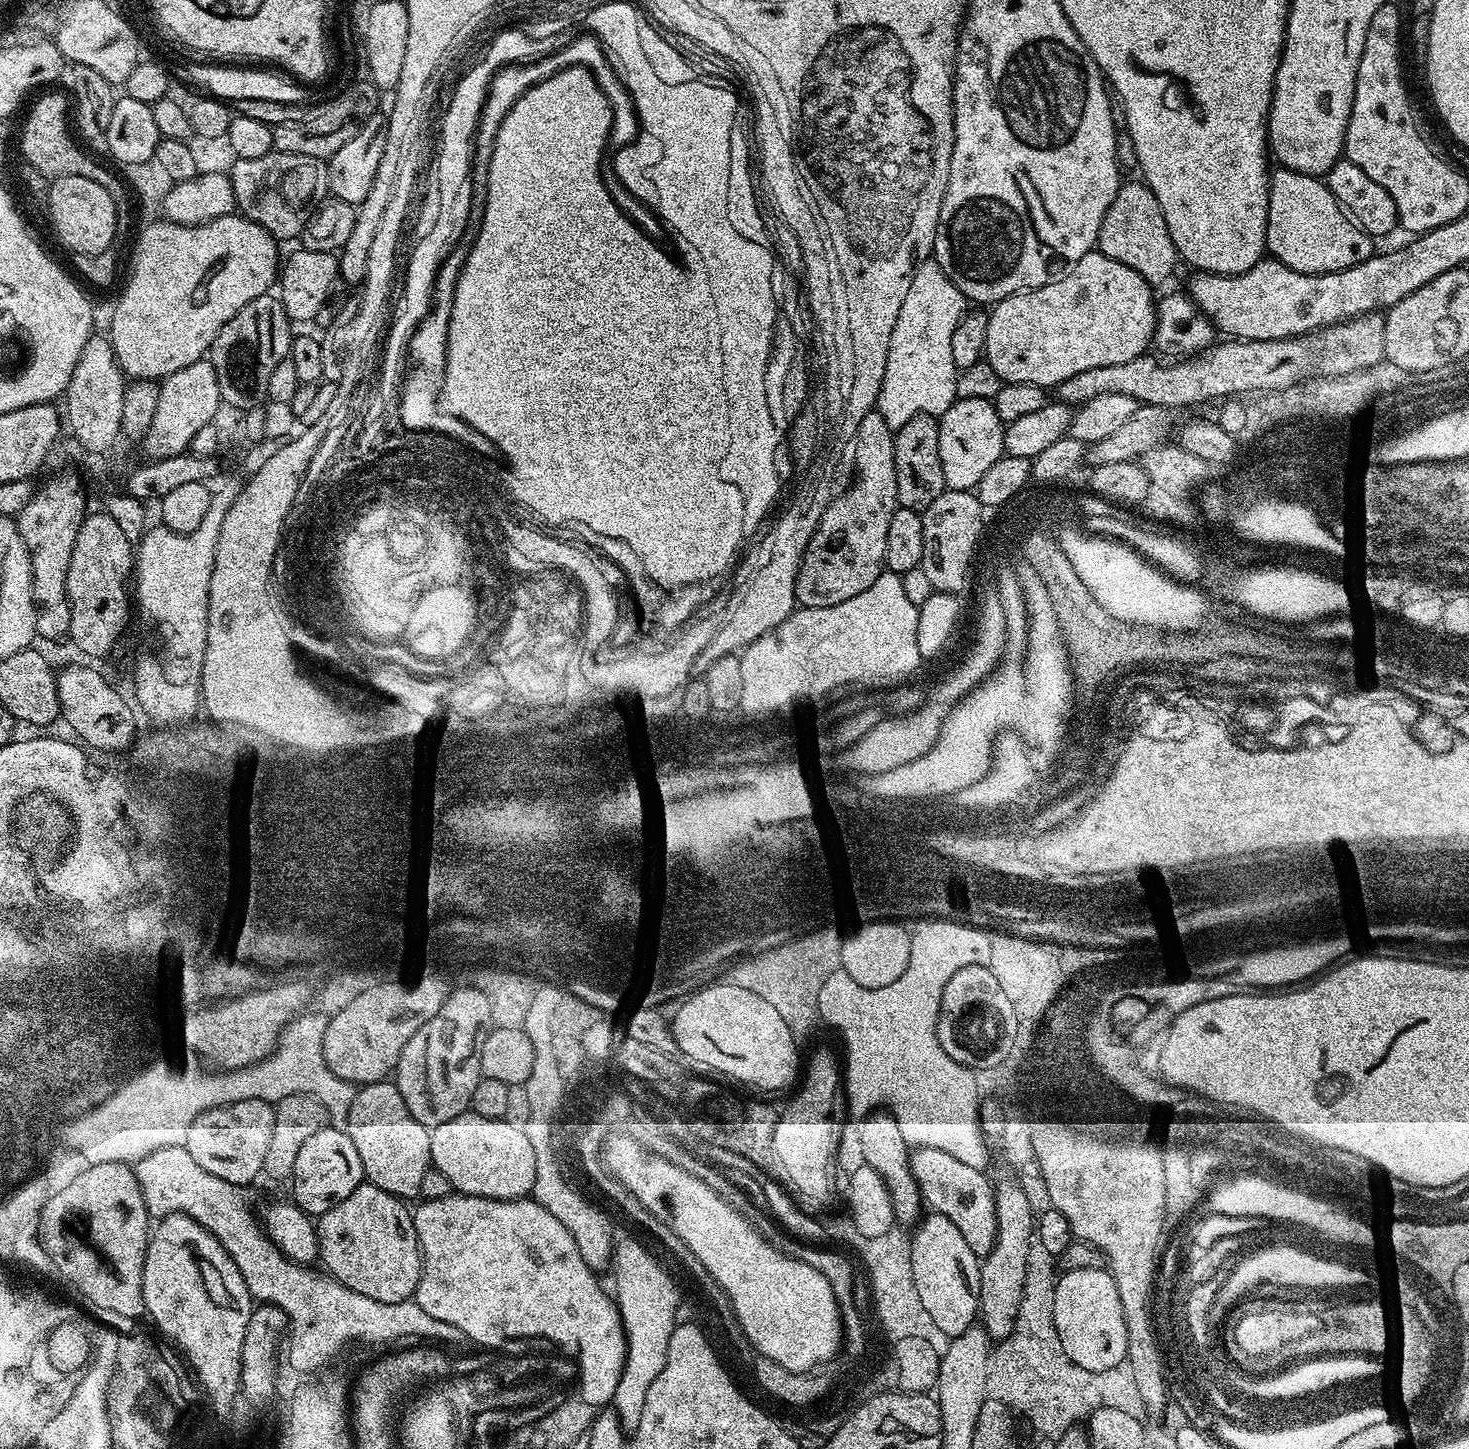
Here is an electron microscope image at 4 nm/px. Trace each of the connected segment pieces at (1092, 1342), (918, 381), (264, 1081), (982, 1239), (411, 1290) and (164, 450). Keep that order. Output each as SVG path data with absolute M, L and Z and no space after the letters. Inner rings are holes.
M1070 1269L1056 1281L1054 1326L1066 1357L1085 1370L1110 1370L1125 1363L1128 1354L1128 1330L1111 1272L1098 1269Z
M935 259L920 261L912 274L910 291L898 310L898 322L894 322L894 334L890 334L890 354L886 354L886 378L882 378L882 390L878 394L875 411L886 418L886 426L893 430L906 426L914 414L930 414L939 417L956 398L958 370L950 351L950 338L954 328L966 314L966 301L962 290L946 278Z
M301 1014L288 1024L271 1056L248 1068L232 1070L232 1080L224 1080L224 1084L216 1088L216 1096L232 1096L233 1104L239 1100L279 1102L282 1098L314 1094L328 1107L333 1125L347 1125L348 1111L357 1089L334 1074L324 1057L324 1035L328 1030L329 1017L308 1015Z
M916 1148L911 1153L910 1159L913 1176L923 1196L923 1203L932 1212L942 1213L946 1218L950 1218L950 1222L954 1222L954 1226L958 1226L962 1238L966 1238L966 1246L970 1246L970 1250L976 1257L987 1256L996 1241L996 1194L993 1181L991 1179L988 1181L983 1171L966 1166L943 1150Z
M365 1182L357 1186L350 1198L319 1216L316 1224L316 1239L320 1242L318 1256L321 1261L324 1259L327 1275L377 1302L413 1299L420 1281L422 1257L412 1212L404 1204L407 1203L401 1197L386 1194L386 1190Z
M205 358L178 370L160 384L158 410L154 410L154 422L150 422L150 430L144 436L142 447L149 452L152 460L187 453L194 434L217 419L215 416L219 408L222 408L222 401L218 374L214 374L211 359Z

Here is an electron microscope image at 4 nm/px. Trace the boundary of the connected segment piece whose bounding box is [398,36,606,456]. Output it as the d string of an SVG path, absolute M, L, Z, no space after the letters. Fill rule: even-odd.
M596 36L596 40L580 40L580 44L576 44L576 48L572 48L572 52L564 52L564 56L556 56L556 60L544 60L544 64L536 64L536 68L504 68L493 79L484 111L480 113L480 121L476 124L476 134L472 142L472 165L468 175L468 181L472 184L468 191L470 214L466 214L466 226L462 229L462 238L458 238L458 242L450 250L450 254L446 254L446 258L438 270L432 287L432 305L408 339L406 353L408 365L402 377L402 387L399 389L398 395L399 427L401 429L416 433L440 433L443 436L460 440L465 445L477 444L482 453L497 455L494 442L490 442L490 438L478 434L478 430L474 430L451 412L442 410L442 389L446 370L446 354L448 353L450 314L454 310L454 294L458 286L458 278L466 266L466 258L470 258L470 250L478 238L478 230L482 230L482 218L486 214L486 198L490 182L492 143L496 141L496 135L506 114L512 109L514 102L518 102L518 98L522 98L522 94L526 94L526 90L530 90L540 82L540 76L548 76L548 72L552 72L552 68L560 68L560 64L572 64L572 56L576 56L576 52L596 52L596 48L600 48L600 52L606 54L602 36Z

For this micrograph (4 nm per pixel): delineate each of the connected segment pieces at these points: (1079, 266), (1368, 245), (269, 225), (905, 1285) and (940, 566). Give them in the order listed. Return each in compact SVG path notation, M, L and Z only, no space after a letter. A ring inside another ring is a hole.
M1098 250L1086 253L1081 260L1075 261L1073 268L1076 269L1061 280L1049 279L1040 288L1016 292L991 305L984 355L1003 383L1030 382L1051 390L1074 378L1074 374L1082 374L1082 370L1130 362L1149 351L1155 334L1158 301L1156 296L1152 297L1153 285L1148 284L1138 270L1130 270L1130 266L1114 262L1114 258L1106 258L1106 254Z
M1280 166L1271 173L1268 185L1268 217L1266 218L1266 252L1271 259L1290 266L1307 276L1341 272L1358 266L1374 255L1373 237L1369 236L1330 194L1327 183L1319 176L1307 176Z
M267 152L262 158L246 158L234 162L231 171L227 173L233 184L234 202L239 215L252 220L258 226L265 228L277 241L295 241L306 226L306 218L314 214L314 210L323 200L329 199L328 191L328 162L318 158L310 158L310 154L290 154Z
M893 1228L875 1238L866 1238L855 1231L849 1236L868 1272L874 1308L890 1339L898 1341L902 1338L921 1338L942 1354L947 1349L950 1338L938 1329L931 1321L930 1314L922 1307L922 1300L914 1286L912 1247L907 1233L903 1229Z
M949 488L938 494L934 502L930 502L930 506L922 514L922 562L919 567L926 574L926 578L930 578L933 590L963 593L968 571L972 572L974 568L972 555L977 555L978 545L986 528L984 515L986 509L972 490L963 492Z

